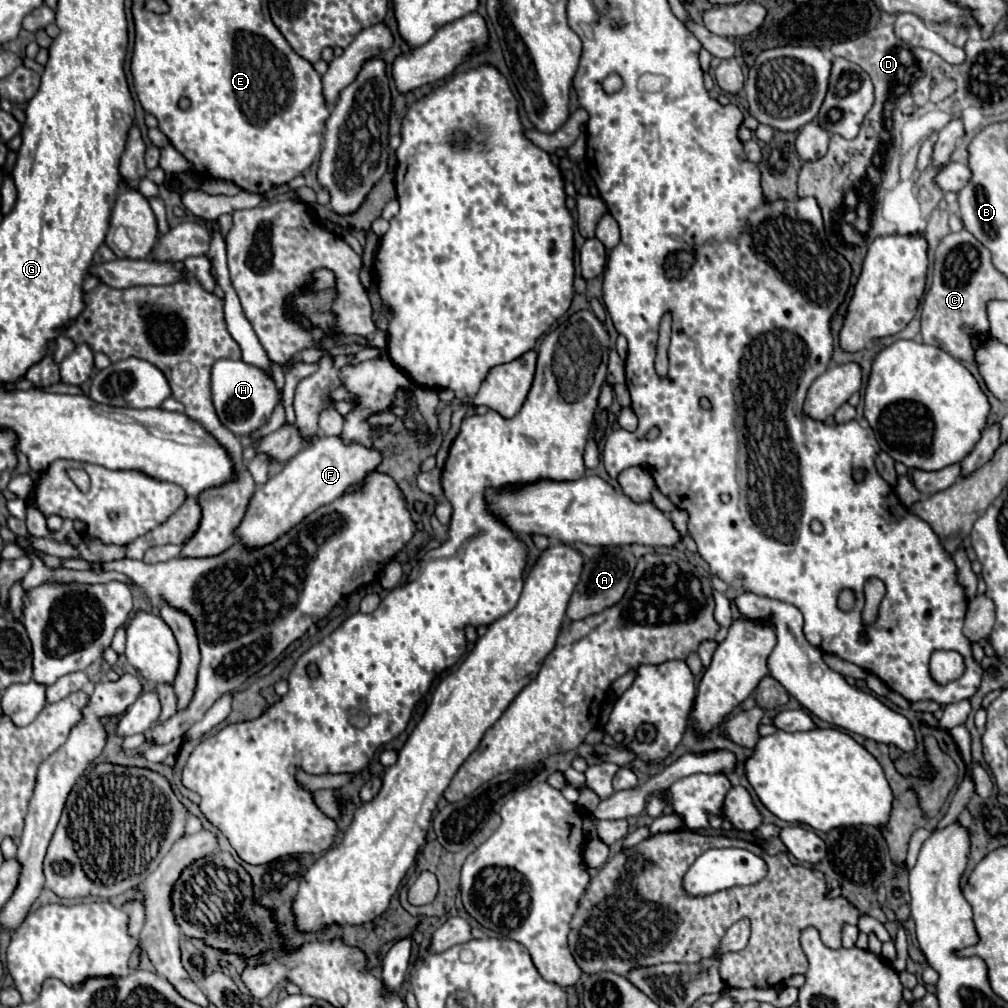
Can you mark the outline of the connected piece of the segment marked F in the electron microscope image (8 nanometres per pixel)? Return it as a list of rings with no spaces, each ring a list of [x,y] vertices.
[[[338,436],[316,438],[310,446],[302,448],[286,466],[272,476],[264,486],[258,486],[244,520],[234,530],[234,536],[246,550],[264,548],[300,524],[316,508],[334,502],[350,486],[364,480],[364,476],[380,464],[382,456],[378,450],[364,448],[360,444],[346,446]]]

